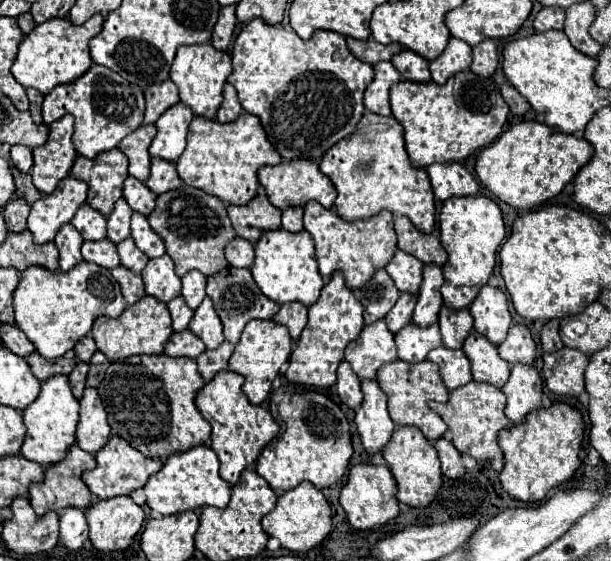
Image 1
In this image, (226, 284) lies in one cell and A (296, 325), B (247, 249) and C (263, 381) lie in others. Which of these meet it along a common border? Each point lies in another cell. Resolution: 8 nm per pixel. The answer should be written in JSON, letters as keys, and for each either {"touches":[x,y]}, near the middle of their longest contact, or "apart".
{"A":{"touches":[276,312]},"B":{"touches":[238,267]},"C":{"touches":[248,322]}}

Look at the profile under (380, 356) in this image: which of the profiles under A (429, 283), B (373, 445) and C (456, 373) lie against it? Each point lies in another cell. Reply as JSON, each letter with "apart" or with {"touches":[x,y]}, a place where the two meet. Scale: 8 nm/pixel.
{"A":"apart","B":{"touches":[367,378]},"C":"apart"}

